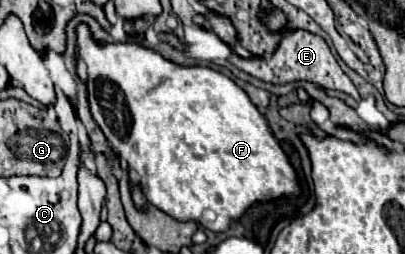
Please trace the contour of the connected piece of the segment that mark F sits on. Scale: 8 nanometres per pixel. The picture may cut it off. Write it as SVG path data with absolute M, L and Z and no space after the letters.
M80 22L76 26L76 46L78 46L80 60L86 64L86 88L88 88L88 102L92 108L92 118L96 120L100 130L104 132L106 140L114 148L114 152L128 162L130 170L134 170L138 174L136 178L138 178L148 202L154 204L156 208L168 212L176 220L194 220L212 232L224 232L224 230L228 230L230 222L234 218L240 218L244 214L244 210L248 206L252 206L256 200L274 200L280 196L296 196L300 192L296 172L290 166L278 140L268 130L266 118L256 110L256 106L250 102L246 92L234 80L224 76L222 72L212 70L212 68L204 68L204 66L180 66L180 64L164 58L160 52L146 48L142 44L128 44L128 42L106 44L106 42L100 42L92 36L88 24L84 24L84 22Z

